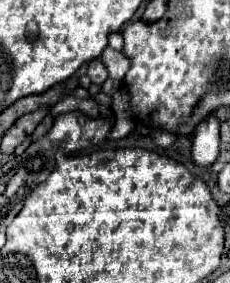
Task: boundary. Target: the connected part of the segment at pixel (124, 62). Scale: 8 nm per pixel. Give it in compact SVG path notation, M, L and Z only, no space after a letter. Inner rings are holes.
M105 48L101 60L107 66L111 78L115 78L115 80L123 80L125 78L125 74L129 70L129 58L123 52L117 52L113 48Z

